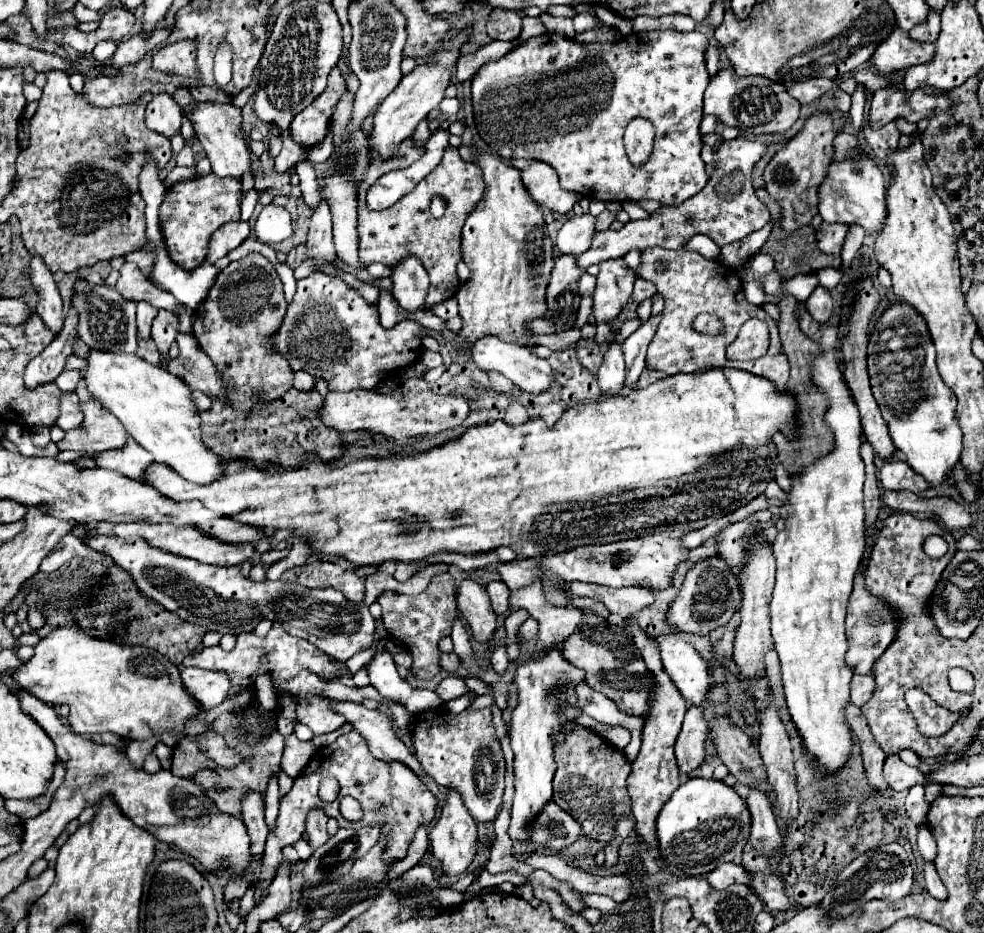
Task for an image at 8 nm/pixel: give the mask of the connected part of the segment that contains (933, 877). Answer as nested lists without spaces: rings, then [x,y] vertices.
[[[925,862],[923,878],[925,878],[925,890],[933,898],[937,898],[937,900],[945,900],[947,898],[947,890],[945,890],[945,886],[943,886],[943,882],[941,882],[941,878],[939,878],[939,874],[937,874],[937,870],[935,870],[935,866],[931,862]]]

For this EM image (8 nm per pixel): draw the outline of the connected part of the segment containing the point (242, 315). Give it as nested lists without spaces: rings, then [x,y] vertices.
[[[251,252],[251,254],[247,254],[245,258],[231,262],[227,268],[223,268],[223,270],[217,274],[217,280],[215,280],[215,284],[211,286],[211,290],[209,290],[205,302],[199,304],[199,308],[195,310],[193,334],[195,334],[197,342],[199,342],[199,346],[205,350],[205,354],[213,360],[215,368],[219,370],[221,378],[223,378],[223,382],[225,382],[225,386],[227,386],[227,402],[229,402],[229,406],[233,406],[235,410],[251,410],[251,406],[253,406],[251,396],[253,396],[255,392],[263,392],[265,400],[275,400],[275,398],[279,398],[279,396],[283,394],[283,390],[287,392],[287,388],[293,386],[293,370],[291,370],[284,355],[279,354],[279,350],[275,350],[275,334],[277,334],[279,324],[283,322],[283,316],[285,316],[285,306],[283,306],[283,304],[287,304],[287,302],[285,302],[285,298],[283,298],[283,284],[281,284],[281,280],[279,280],[277,272],[275,272],[275,266],[273,266],[263,254],[259,254],[259,252]]]

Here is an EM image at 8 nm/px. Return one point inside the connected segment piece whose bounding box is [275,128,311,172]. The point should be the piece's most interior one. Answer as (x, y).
(292, 152)

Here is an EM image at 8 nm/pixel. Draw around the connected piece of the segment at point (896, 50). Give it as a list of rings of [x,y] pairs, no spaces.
[[[895,26],[895,30],[889,34],[889,38],[883,40],[875,48],[871,62],[881,74],[887,76],[895,70],[929,62],[933,58],[933,52],[935,52],[933,44],[915,42],[915,40],[911,40],[909,32],[899,30],[899,26]]]

